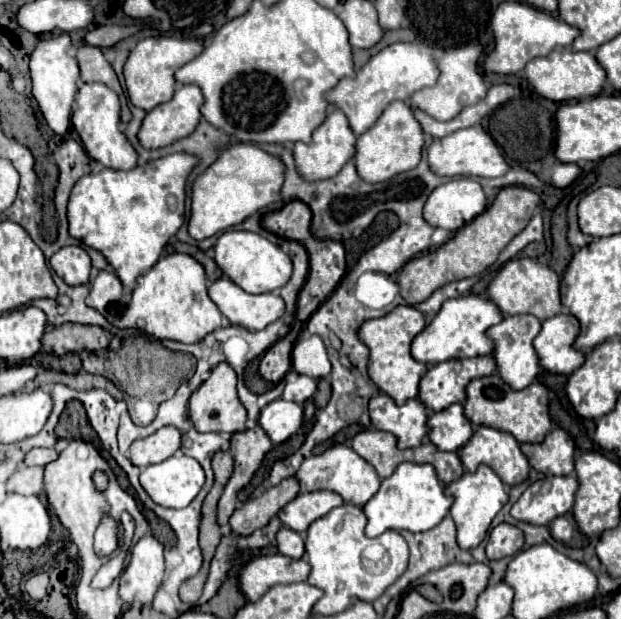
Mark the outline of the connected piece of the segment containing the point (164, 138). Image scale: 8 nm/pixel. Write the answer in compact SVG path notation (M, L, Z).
M178 86L172 100L168 102L162 102L158 104L156 108L152 108L146 118L142 120L142 126L140 126L140 132L138 132L138 142L144 146L144 148L162 148L162 146L168 146L180 138L186 138L194 132L194 128L198 126L200 122L200 106L202 106L202 92L198 86Z

